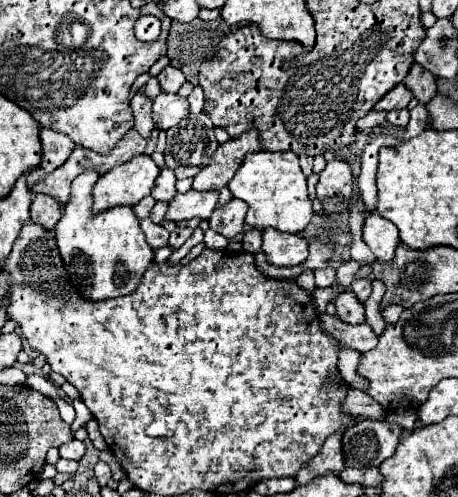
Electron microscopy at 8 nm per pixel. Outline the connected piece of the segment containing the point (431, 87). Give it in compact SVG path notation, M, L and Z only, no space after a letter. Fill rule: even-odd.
M413 65L409 75L405 77L405 85L413 91L419 103L427 103L437 93L437 77L433 73L421 69L421 65Z

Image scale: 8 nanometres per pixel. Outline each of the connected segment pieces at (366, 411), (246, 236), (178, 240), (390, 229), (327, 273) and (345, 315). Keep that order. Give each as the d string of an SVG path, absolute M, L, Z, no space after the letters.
M357 389L349 391L347 399L343 401L343 407L345 407L345 413L357 415L357 417L363 415L369 419L381 419L381 413L385 413L385 409L375 399L371 399L367 393Z
M247 229L243 233L243 251L247 253L259 253L261 251L261 231L257 229Z
M177 227L177 229L171 233L171 237L169 237L169 245L171 245L173 249L179 249L179 247L191 237L191 233L193 233L193 229L189 229L189 227L185 227L185 229Z
M371 213L363 225L363 241L377 261L393 261L395 249L399 245L397 227L391 221L385 221L381 215Z
M327 267L327 269L317 269L315 271L315 287L329 287L335 279L335 269Z
M353 291L339 293L333 303L337 307L339 319L343 319L345 323L363 323L365 321L363 303L357 301L357 297L353 297Z

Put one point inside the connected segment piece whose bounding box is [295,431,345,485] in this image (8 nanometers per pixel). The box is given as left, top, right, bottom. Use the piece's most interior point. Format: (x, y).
(329, 458)

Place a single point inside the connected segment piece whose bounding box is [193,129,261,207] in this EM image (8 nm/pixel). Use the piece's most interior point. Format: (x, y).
(228, 158)

